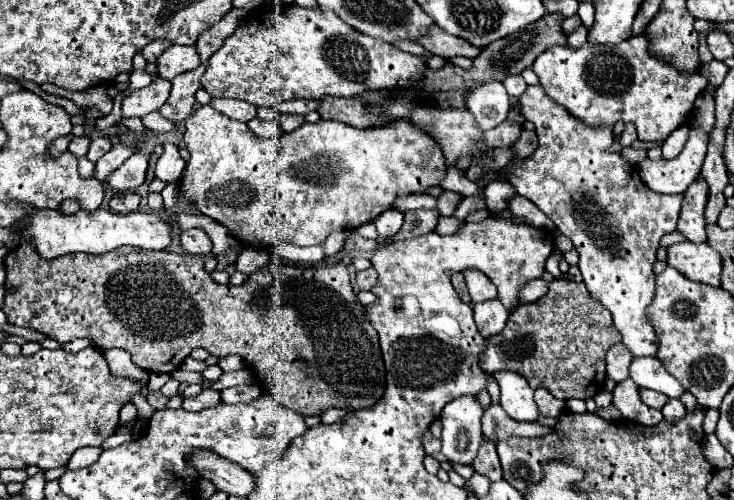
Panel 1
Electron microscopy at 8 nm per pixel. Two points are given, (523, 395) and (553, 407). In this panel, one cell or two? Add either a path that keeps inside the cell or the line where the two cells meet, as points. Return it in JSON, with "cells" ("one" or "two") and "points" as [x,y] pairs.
{"cells":"two","points":[[535,390],[534,401],[536,402],[539,415]]}

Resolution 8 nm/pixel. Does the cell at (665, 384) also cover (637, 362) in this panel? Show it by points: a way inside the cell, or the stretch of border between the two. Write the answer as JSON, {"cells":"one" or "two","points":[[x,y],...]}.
{"cells":"one","points":[[657,381]]}

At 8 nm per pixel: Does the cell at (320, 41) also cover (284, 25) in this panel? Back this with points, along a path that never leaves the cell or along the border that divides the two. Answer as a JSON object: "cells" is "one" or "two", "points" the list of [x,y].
{"cells":"one","points":[[302,37]]}

